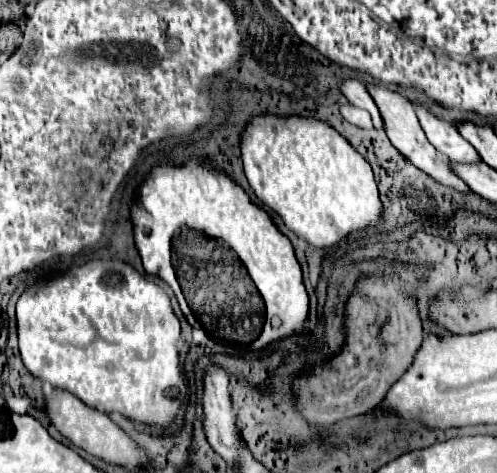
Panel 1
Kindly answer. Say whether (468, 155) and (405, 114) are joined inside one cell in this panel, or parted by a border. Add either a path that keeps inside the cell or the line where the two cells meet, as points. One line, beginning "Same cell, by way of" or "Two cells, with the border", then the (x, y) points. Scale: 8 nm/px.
Two cells, with the border (415, 107), (419, 123), (427, 139), (451, 164)

